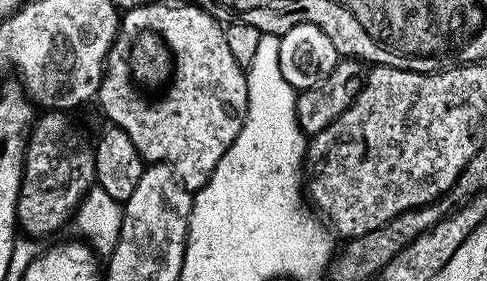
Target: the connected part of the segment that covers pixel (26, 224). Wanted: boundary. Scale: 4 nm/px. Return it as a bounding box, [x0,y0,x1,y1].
[16,110,96,238]

